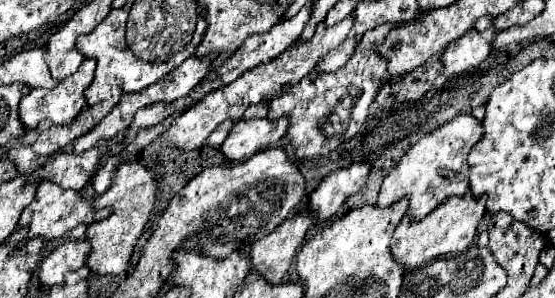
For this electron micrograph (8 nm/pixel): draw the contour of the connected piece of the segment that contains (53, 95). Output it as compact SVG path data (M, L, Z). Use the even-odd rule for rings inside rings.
M85 59L73 75L69 75L67 79L57 83L53 89L31 89L19 103L19 119L21 119L23 127L25 129L35 129L37 123L43 121L43 119L51 121L53 125L71 123L71 119L75 119L75 115L85 107L83 91L93 81L93 71L95 71L95 59Z

